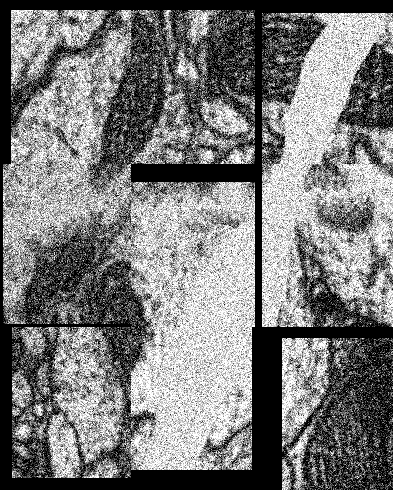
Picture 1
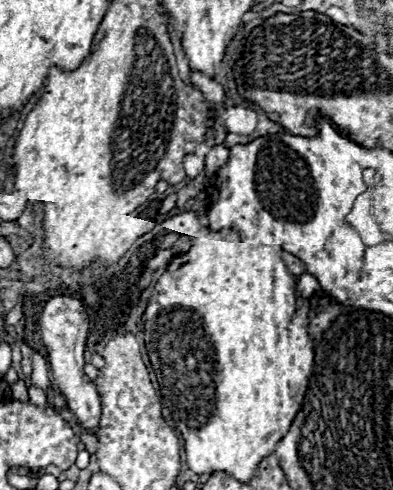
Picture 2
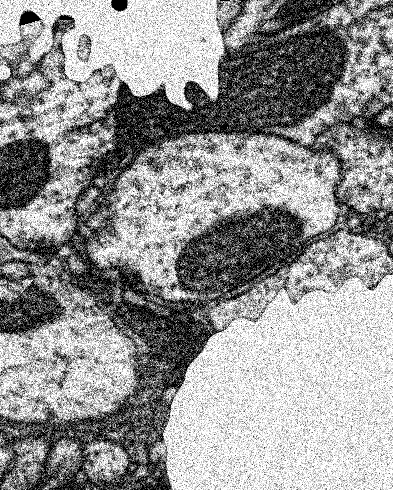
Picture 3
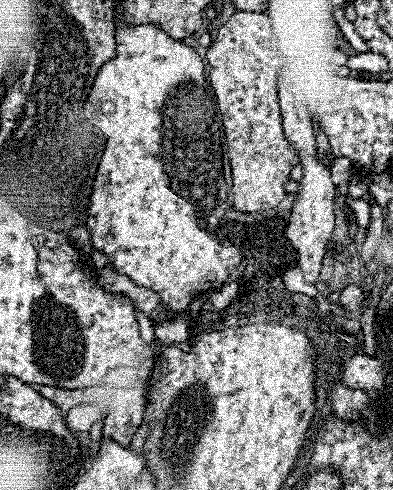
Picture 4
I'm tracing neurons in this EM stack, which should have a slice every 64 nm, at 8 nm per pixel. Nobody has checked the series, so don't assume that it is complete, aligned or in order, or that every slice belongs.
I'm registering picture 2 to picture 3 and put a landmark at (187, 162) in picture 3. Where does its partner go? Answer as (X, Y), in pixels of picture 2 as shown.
(285, 339)

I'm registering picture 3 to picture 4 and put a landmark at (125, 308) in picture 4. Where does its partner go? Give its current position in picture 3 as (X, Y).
(64, 227)

